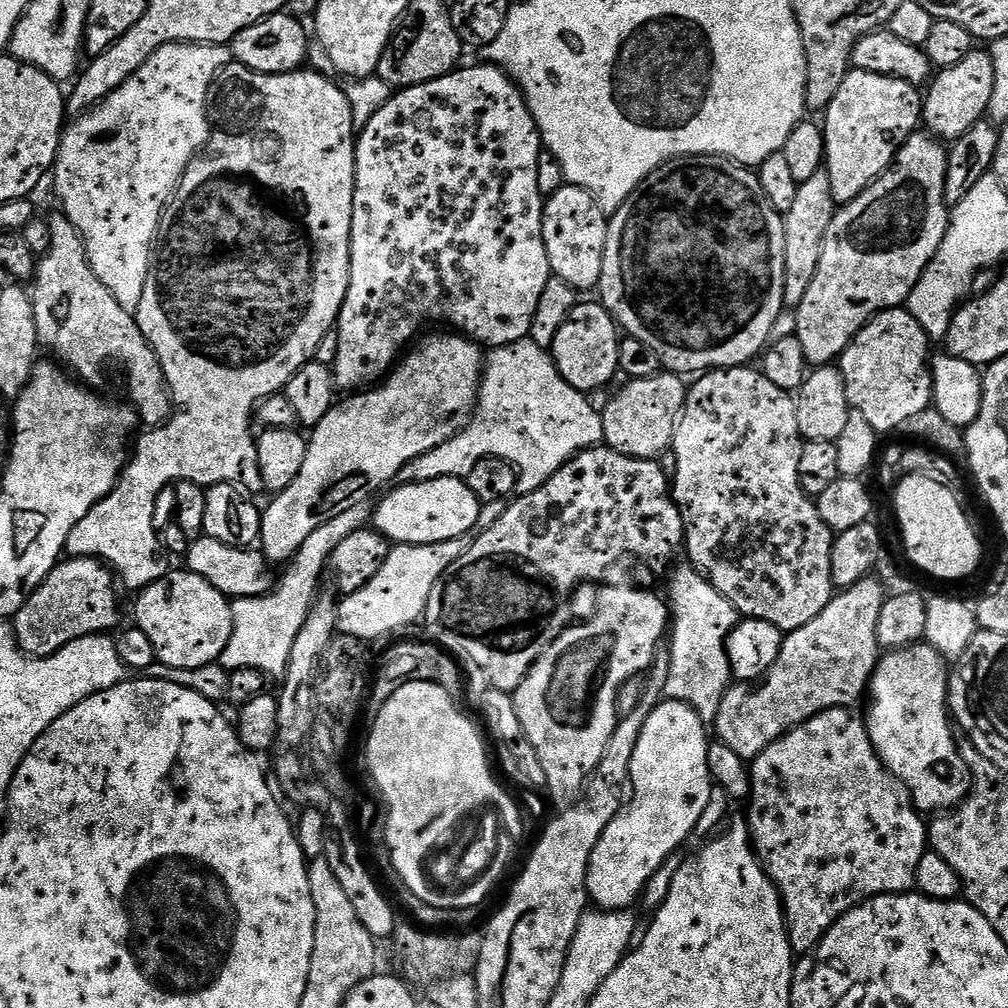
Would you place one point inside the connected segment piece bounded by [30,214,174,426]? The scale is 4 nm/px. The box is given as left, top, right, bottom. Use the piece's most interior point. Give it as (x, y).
(79, 320)

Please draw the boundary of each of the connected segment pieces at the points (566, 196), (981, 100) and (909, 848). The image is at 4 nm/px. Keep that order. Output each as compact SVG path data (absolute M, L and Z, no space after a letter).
M565 186L547 197L544 205L544 245L553 276L562 278L562 282L577 290L595 289L602 274L608 221L609 217L585 188Z
M974 50L962 58L962 62L949 68L941 68L935 73L934 79L927 85L926 95L922 100L922 124L933 137L944 142L953 142L962 138L976 123L983 121L989 109L990 98L994 95L994 64L991 51Z
M831 708L810 717L805 724L790 729L787 734L779 736L770 746L766 746L766 750L757 754L756 759L751 761L750 775L752 809L748 812L746 823L752 838L752 847L756 850L756 858L780 893L780 902L784 905L784 919L788 926L788 941L793 953L808 954L816 949L820 945L820 939L844 917L849 908L863 904L873 896L908 894L915 889L918 862L922 862L924 853L930 848L926 820L918 811L908 787L888 773L887 768L881 763L880 756L872 745L865 717L861 713L859 716L852 708Z

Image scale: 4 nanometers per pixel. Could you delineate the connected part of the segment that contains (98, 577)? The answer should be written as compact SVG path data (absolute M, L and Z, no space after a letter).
M95 556L61 559L10 621L11 630L24 655L37 658L52 656L62 650L62 646L84 636L99 636L111 633L111 628L119 629L116 584L118 588L117 573Z

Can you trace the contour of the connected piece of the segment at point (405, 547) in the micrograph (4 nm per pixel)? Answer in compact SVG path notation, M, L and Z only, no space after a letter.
M471 535L450 538L446 542L433 544L397 544L389 551L381 564L378 574L354 594L344 596L338 604L336 630L339 635L353 636L365 642L380 640L399 628L408 628L415 620L423 617L430 590L442 578L442 574L466 550L470 550Z

